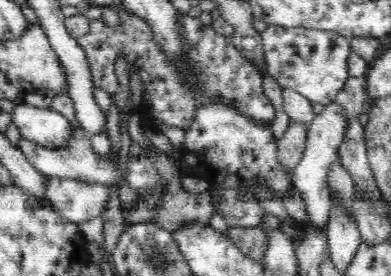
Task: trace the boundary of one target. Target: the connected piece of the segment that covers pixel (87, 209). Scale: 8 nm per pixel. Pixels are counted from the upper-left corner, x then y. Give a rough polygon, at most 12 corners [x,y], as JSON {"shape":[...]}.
{"shape":[[55,176],[44,198],[66,221],[104,214],[108,185]]}

